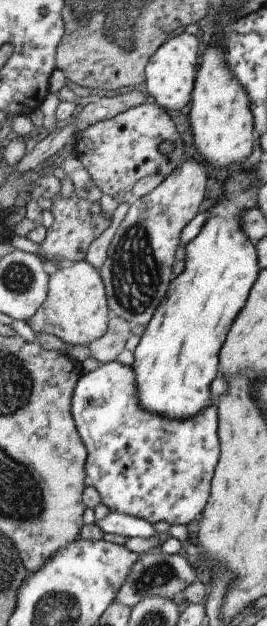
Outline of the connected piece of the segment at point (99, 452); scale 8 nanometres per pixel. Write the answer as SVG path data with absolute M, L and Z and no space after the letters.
M114 361L98 365L93 371L79 376L71 393L71 416L85 447L83 468L88 485L98 492L99 501L110 512L134 516L151 524L165 521L170 525L186 525L196 515L201 515L209 496L209 483L219 456L215 402L204 406L200 413L183 420L140 409L131 366Z

